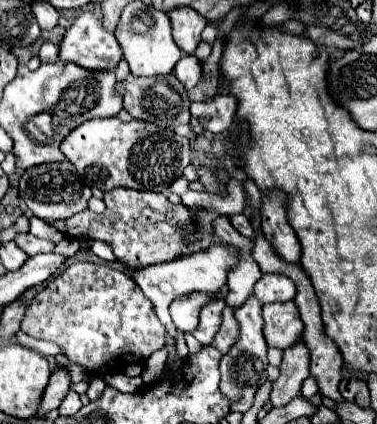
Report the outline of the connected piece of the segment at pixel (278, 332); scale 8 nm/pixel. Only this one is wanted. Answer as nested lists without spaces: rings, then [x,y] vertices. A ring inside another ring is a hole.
[[[293,301],[287,303],[271,303],[263,305],[263,333],[269,347],[285,349],[293,345],[303,333],[303,325],[299,325],[299,311]]]

